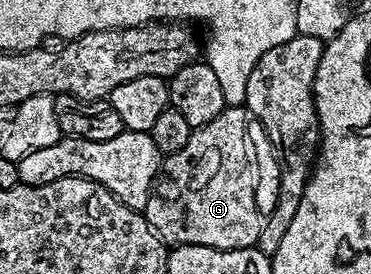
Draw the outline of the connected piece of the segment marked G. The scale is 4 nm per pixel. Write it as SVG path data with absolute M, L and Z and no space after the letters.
M243 106L225 107L224 112L218 114L218 118L214 118L214 122L206 122L206 126L195 129L190 142L186 142L186 146L182 146L182 150L178 150L163 161L162 171L152 186L152 196L142 211L145 218L148 219L150 227L160 235L165 244L169 246L193 244L194 246L210 246L211 248L251 248L259 245L265 222L262 212L260 216L260 200L256 197L260 192L260 156L256 153L256 144L252 141L251 134L248 133L248 124L250 125L250 113L247 108Z

